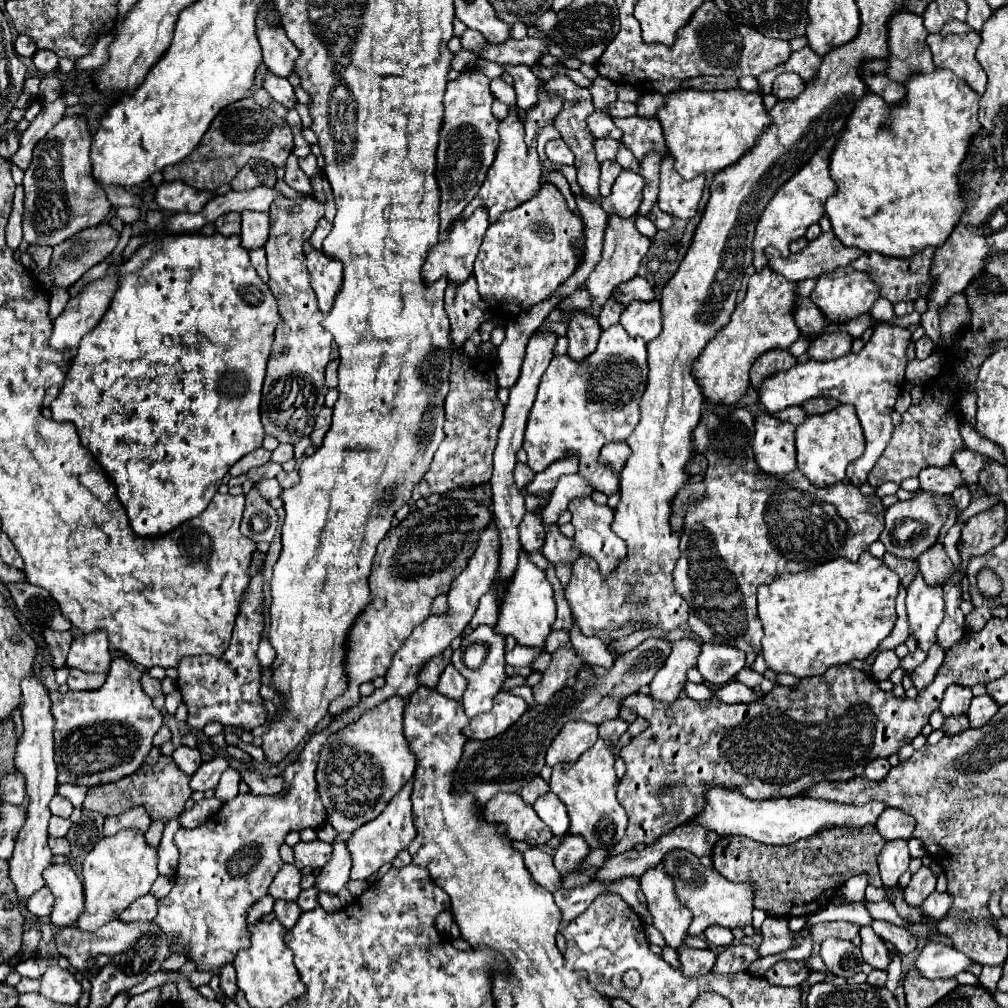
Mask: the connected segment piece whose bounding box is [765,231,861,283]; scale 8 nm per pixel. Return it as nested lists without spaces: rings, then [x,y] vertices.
[[[833,231],[821,233],[815,241],[811,241],[799,253],[791,253],[789,257],[781,257],[777,249],[765,249],[769,259],[769,269],[783,275],[787,281],[799,283],[803,279],[815,279],[823,273],[835,271],[839,267],[855,261],[861,251],[859,249],[843,249]]]

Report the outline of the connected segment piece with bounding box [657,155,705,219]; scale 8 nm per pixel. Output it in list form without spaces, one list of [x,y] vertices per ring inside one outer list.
[[[667,155],[661,165],[661,185],[657,199],[661,211],[679,219],[695,217],[697,203],[703,193],[703,183],[705,177],[695,177],[691,181],[679,177],[679,173],[675,173],[671,155]]]

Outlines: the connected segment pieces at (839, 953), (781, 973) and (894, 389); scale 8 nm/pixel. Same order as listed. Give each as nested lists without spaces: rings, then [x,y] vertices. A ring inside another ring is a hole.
[[[829,937],[821,943],[819,955],[825,961],[825,965],[829,967],[829,971],[837,977],[853,977],[855,973],[861,971],[863,959],[857,957],[861,955],[861,951],[851,941]]]
[[[777,961],[767,973],[767,981],[771,985],[781,985],[781,987],[797,987],[809,977],[811,969],[807,967],[805,961]]]
[[[879,325],[873,329],[871,339],[863,345],[859,353],[847,353],[835,361],[807,361],[803,365],[795,365],[785,373],[777,373],[769,377],[767,383],[759,387],[759,407],[769,413],[777,413],[785,407],[803,405],[807,399],[813,397],[833,397],[839,403],[851,403],[857,409],[857,417],[861,421],[865,433],[865,453],[855,459],[847,467],[847,477],[853,485],[863,485],[867,481],[869,471],[889,445],[893,423],[891,413],[895,401],[903,389],[905,381],[905,367],[907,367],[907,345],[911,343],[909,329],[893,327],[893,325]]]

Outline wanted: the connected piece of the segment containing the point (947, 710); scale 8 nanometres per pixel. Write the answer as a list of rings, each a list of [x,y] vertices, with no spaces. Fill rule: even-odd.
[[[951,685],[951,687],[947,689],[943,701],[941,701],[939,711],[941,711],[945,717],[951,717],[951,715],[967,715],[971,699],[973,699],[971,689],[961,687],[961,685]]]

